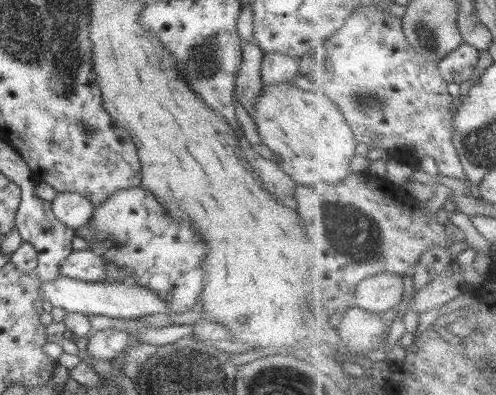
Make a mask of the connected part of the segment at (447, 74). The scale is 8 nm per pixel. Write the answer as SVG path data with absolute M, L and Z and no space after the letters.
M467 43L450 53L448 57L439 62L442 74L449 83L466 83L474 79L474 73L480 63L480 50Z

